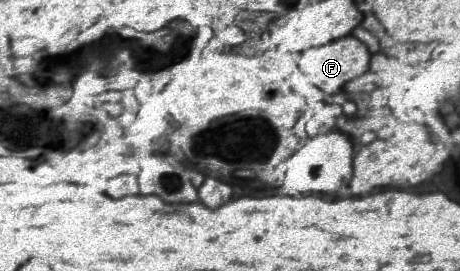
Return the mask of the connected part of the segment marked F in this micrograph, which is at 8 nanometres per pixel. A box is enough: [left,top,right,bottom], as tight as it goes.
[301,35,371,95]

